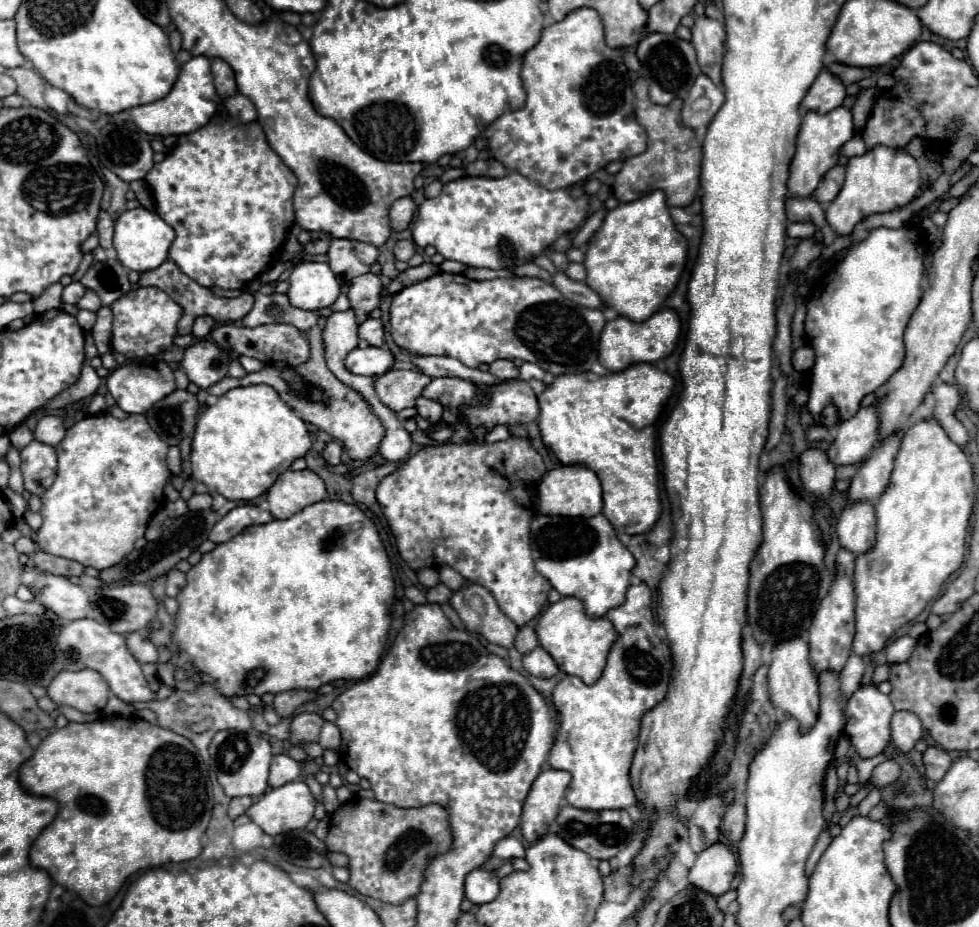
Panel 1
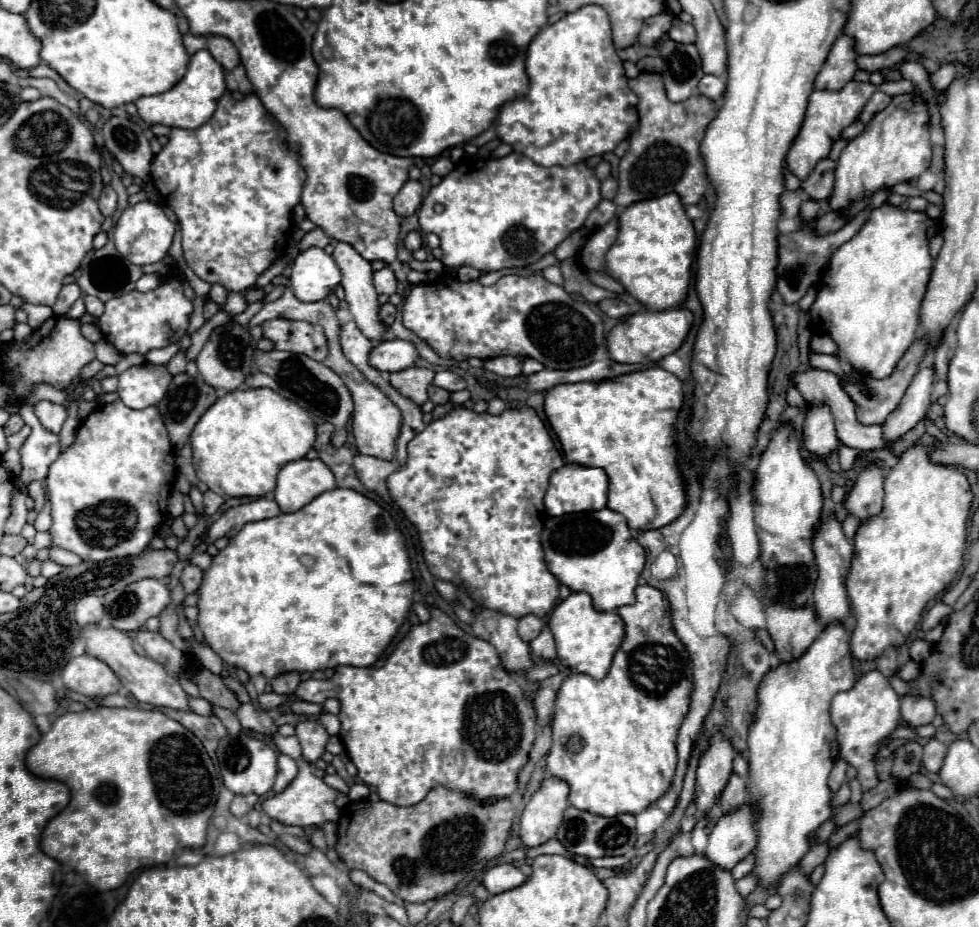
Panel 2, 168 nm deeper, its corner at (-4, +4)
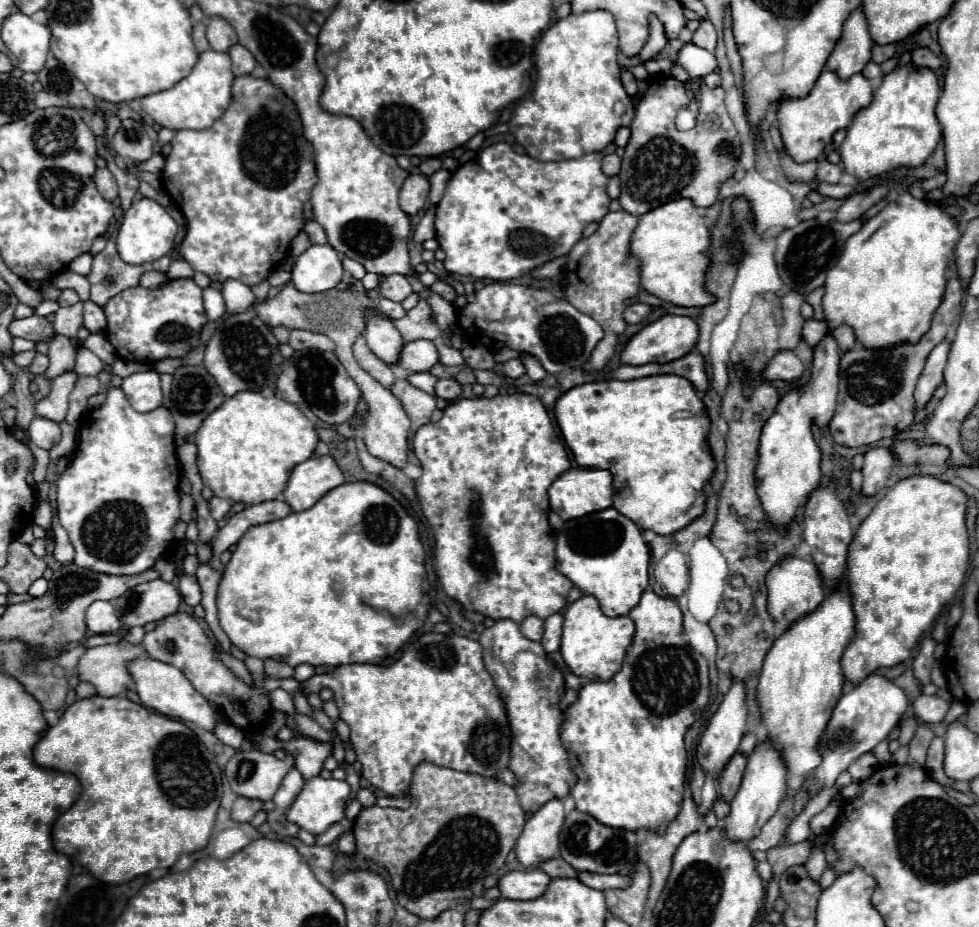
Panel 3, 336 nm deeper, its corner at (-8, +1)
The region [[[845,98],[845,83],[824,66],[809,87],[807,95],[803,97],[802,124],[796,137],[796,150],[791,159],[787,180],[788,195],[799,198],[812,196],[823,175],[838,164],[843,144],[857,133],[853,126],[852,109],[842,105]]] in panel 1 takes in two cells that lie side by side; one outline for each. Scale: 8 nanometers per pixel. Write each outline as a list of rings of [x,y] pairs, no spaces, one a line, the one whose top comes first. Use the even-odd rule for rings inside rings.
[[[826,66],[819,72],[807,95],[803,97],[803,112],[812,110],[827,113],[832,108],[841,106],[846,98],[846,85],[840,78],[827,70]]]
[[[841,105],[830,112],[820,113],[812,110],[803,112],[802,124],[796,137],[796,150],[789,167],[787,180],[788,195],[805,198],[813,195],[819,181],[833,166],[838,164],[840,149],[854,134],[853,113],[851,108]]]

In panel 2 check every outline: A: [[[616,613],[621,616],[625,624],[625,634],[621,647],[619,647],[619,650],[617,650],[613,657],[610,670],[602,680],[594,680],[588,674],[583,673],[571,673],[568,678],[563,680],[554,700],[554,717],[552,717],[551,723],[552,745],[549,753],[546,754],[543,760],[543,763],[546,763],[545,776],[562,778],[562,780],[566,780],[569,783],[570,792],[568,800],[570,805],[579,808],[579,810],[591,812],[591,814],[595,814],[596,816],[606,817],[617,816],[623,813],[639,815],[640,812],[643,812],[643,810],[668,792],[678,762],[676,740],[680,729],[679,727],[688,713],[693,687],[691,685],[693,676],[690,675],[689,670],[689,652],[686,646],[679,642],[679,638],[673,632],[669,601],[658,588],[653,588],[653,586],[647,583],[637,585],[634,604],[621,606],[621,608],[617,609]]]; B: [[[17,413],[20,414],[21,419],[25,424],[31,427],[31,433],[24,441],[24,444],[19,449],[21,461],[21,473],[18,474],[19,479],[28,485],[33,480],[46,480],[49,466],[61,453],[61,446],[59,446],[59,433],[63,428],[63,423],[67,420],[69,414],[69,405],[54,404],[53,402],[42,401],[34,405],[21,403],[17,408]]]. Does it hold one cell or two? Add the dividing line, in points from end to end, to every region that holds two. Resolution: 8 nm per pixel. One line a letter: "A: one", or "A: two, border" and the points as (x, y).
A: one
B: two, border (34, 405), (33, 411), (38, 421), (48, 431), (58, 434)

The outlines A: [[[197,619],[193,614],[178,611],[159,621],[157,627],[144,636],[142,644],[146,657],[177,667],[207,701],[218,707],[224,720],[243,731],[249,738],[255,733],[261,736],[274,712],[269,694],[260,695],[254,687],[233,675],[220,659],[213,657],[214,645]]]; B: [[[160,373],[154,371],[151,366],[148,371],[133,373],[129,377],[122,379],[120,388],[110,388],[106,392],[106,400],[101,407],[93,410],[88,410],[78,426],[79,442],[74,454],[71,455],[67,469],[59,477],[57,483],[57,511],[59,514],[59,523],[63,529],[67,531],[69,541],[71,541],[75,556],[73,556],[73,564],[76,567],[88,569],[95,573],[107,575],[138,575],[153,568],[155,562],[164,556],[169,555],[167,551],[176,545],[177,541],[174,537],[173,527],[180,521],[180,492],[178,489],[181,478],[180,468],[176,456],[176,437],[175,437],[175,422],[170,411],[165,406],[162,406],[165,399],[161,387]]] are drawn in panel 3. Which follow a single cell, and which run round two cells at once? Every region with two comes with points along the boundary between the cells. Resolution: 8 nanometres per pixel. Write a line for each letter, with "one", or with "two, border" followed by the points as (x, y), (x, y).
A: one
B: two, border (120, 387), (128, 402), (139, 412), (147, 412), (159, 405), (161, 406)

